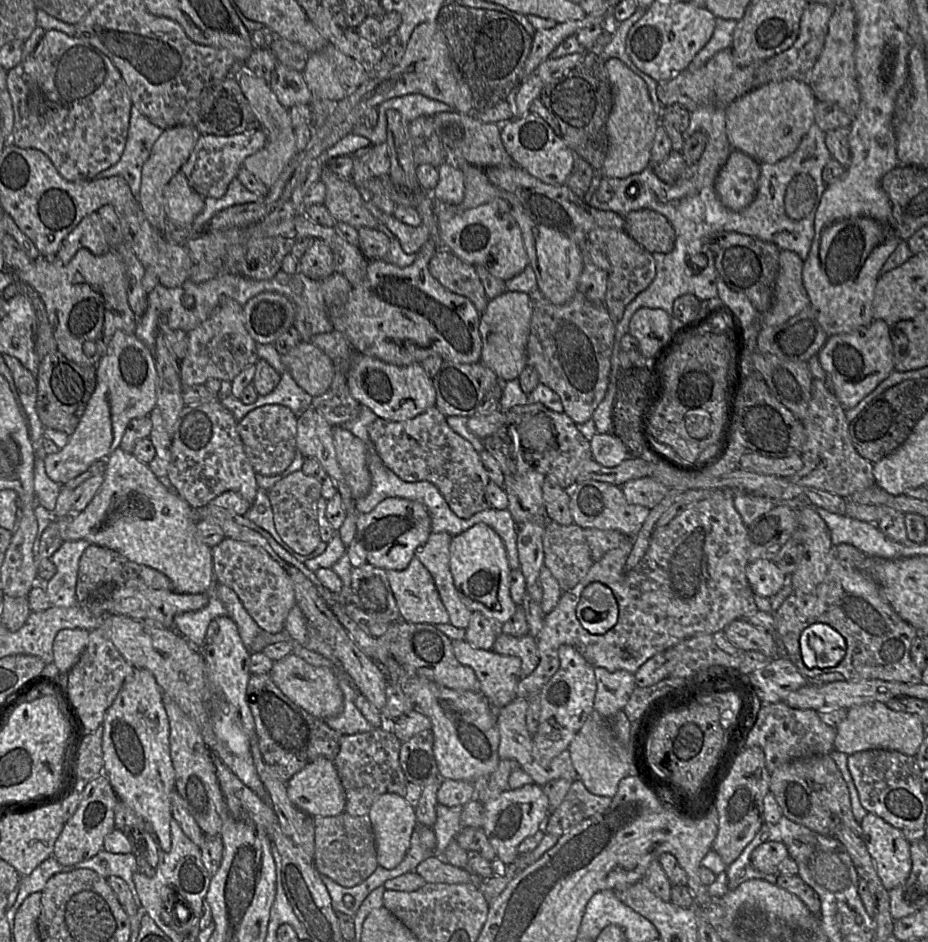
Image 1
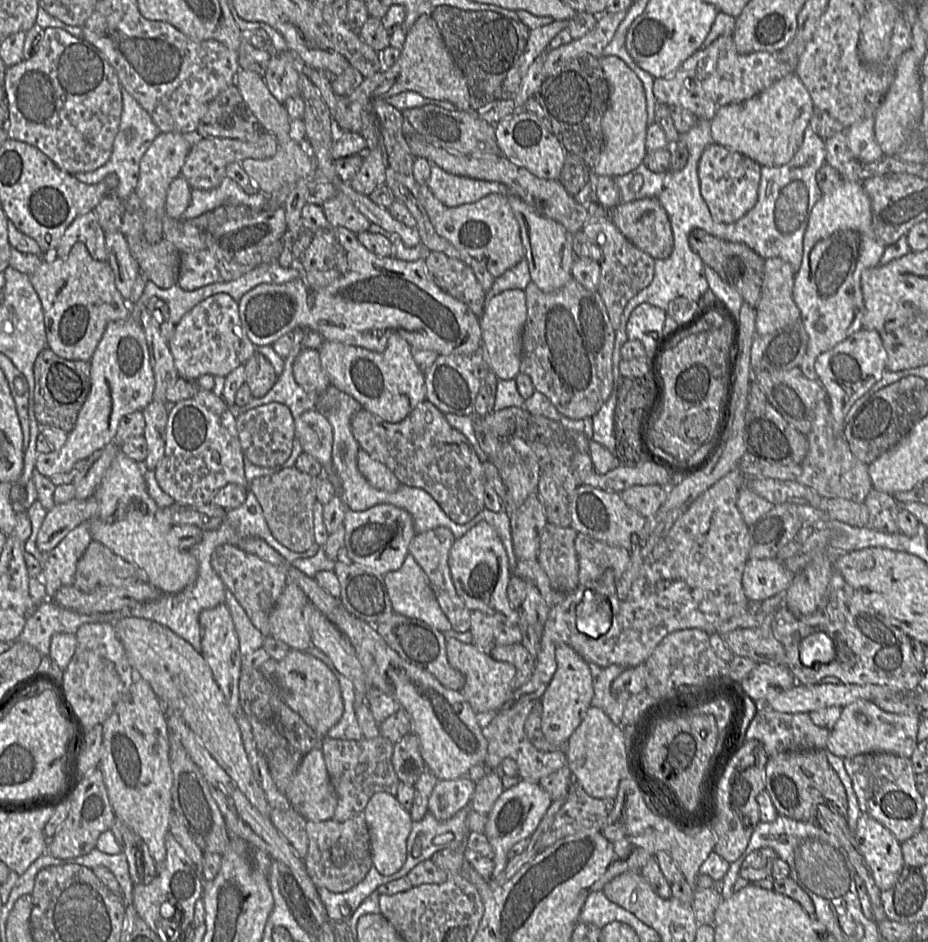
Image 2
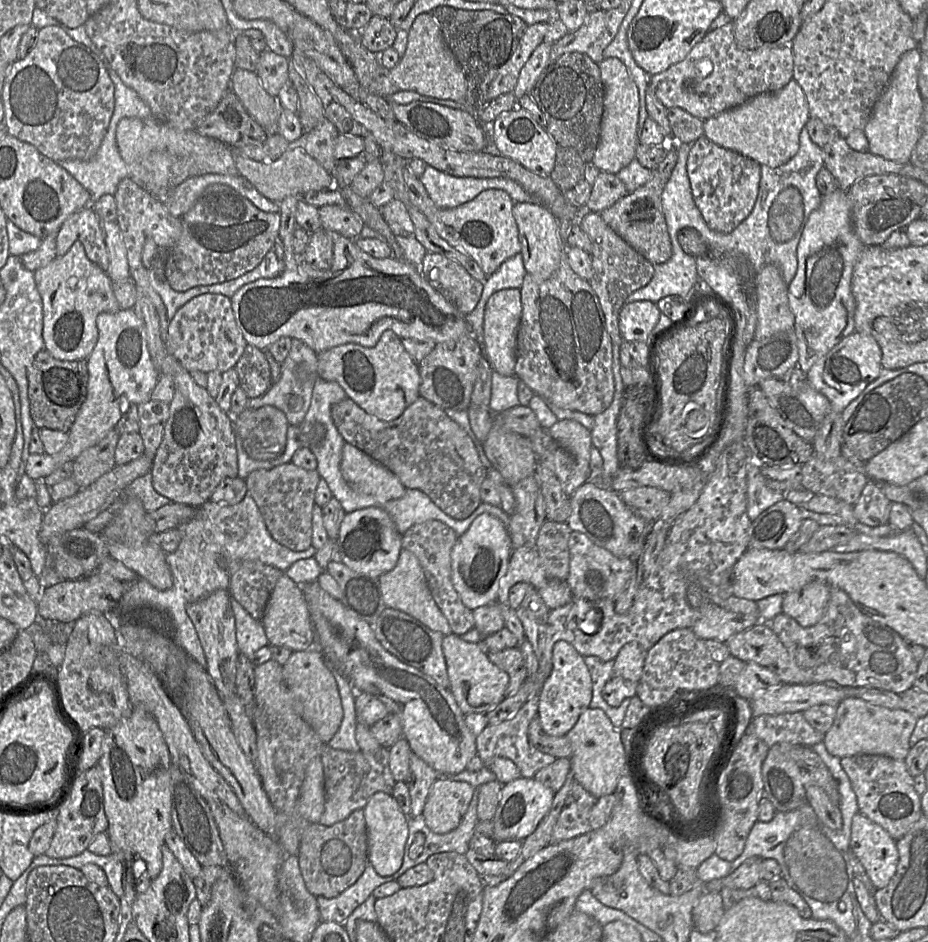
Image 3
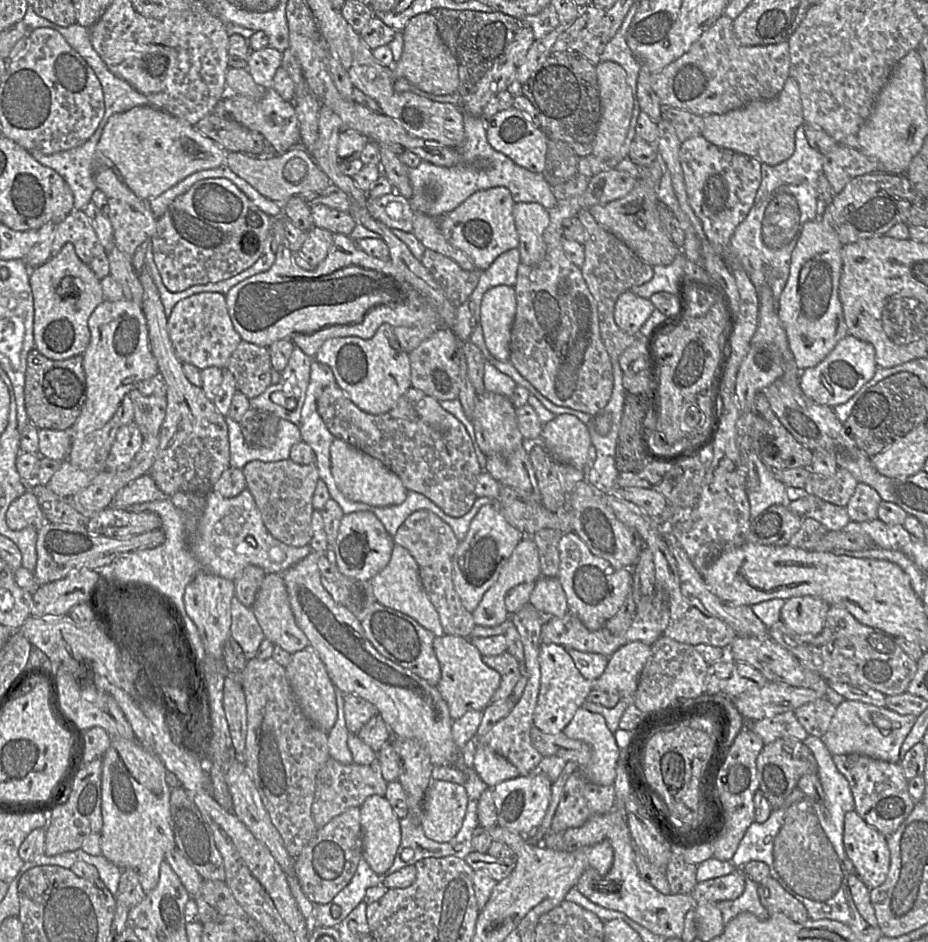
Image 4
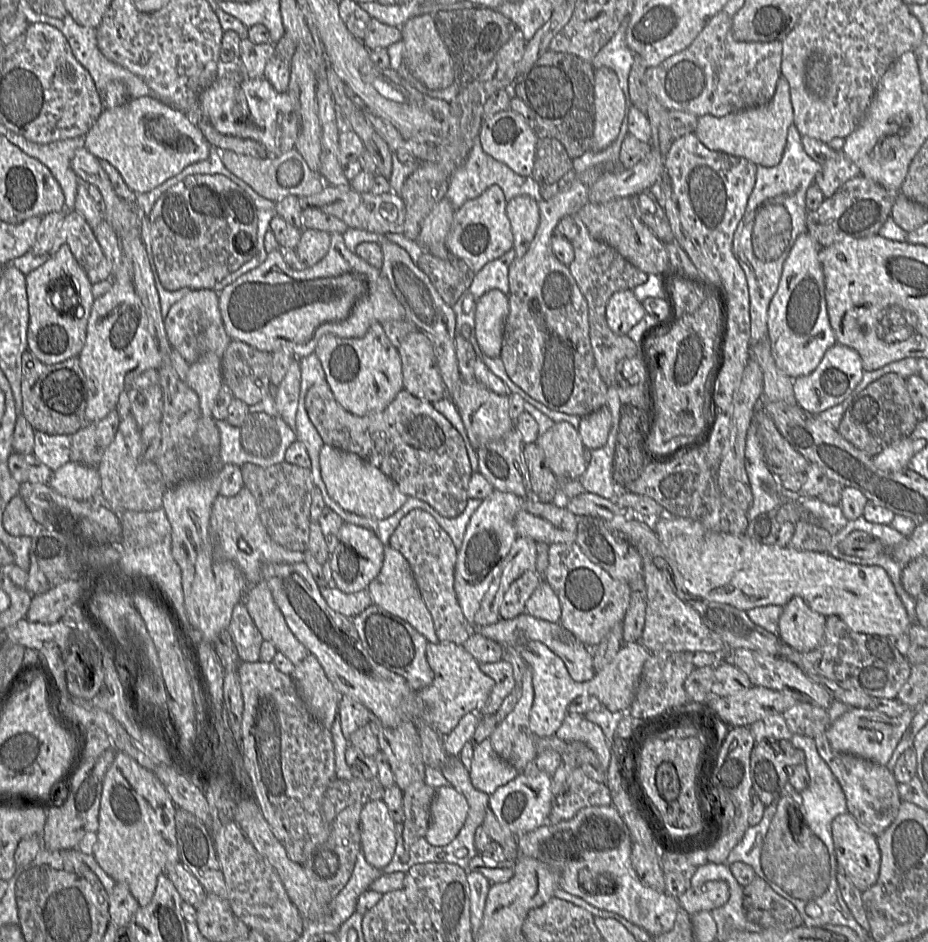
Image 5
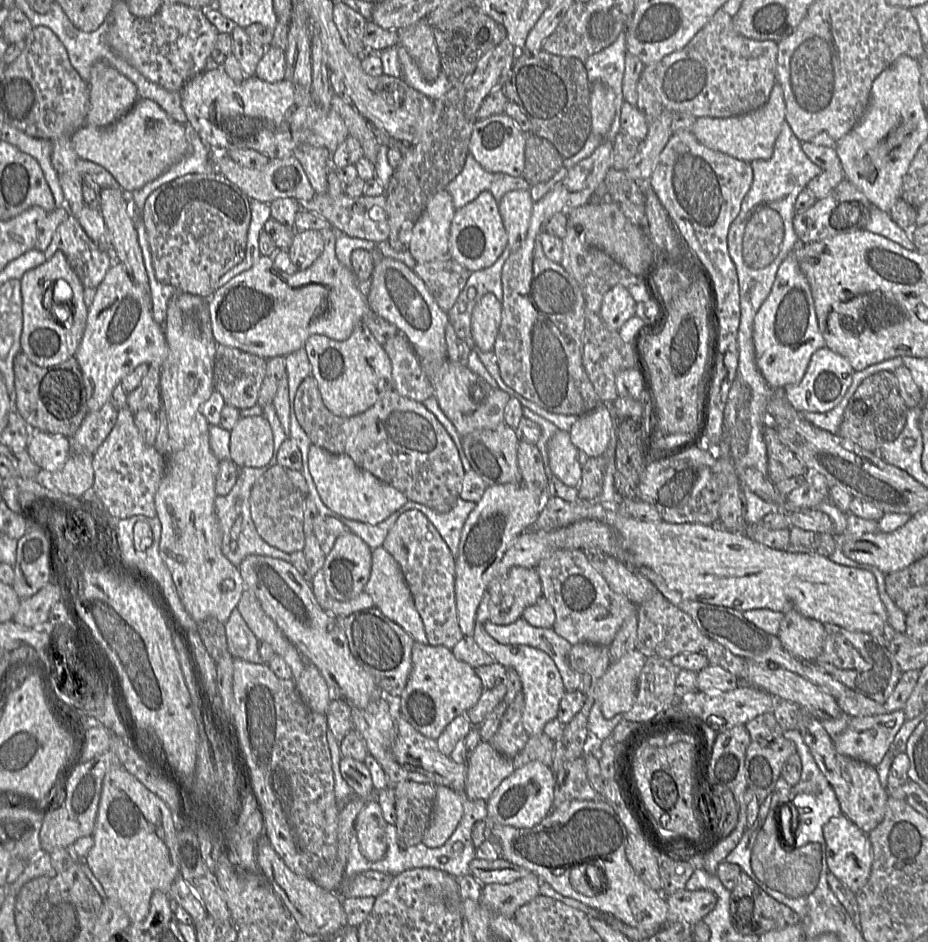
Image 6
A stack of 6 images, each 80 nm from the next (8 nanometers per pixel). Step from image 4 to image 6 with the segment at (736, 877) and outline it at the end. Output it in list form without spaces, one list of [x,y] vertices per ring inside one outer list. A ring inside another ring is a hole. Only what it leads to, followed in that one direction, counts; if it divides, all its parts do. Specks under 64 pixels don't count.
[[[682,889],[665,897],[668,905],[667,924],[687,922],[693,926],[712,911],[717,902],[715,893],[706,889]]]

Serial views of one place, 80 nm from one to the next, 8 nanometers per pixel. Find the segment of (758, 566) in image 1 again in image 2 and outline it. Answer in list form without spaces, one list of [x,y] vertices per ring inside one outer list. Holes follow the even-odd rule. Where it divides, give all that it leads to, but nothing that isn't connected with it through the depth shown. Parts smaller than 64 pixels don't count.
[[[776,558],[748,559],[742,575],[744,594],[750,601],[764,601],[785,592],[795,574]]]

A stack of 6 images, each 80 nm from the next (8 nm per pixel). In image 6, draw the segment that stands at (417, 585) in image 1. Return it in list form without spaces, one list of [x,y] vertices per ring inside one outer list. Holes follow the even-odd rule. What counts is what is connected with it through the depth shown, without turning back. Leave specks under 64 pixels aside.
[[[382,546],[372,550],[371,574],[364,591],[372,597],[375,606],[386,617],[401,626],[415,642],[428,644],[423,621],[415,607],[403,572],[394,557]]]

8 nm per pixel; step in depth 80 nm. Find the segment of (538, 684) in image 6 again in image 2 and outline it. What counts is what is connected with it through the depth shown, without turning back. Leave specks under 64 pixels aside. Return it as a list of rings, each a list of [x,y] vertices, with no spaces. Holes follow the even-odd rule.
[[[560,643],[555,649],[557,669],[541,696],[541,730],[546,740],[554,746],[565,746],[573,731],[579,726],[590,707],[594,690],[588,663],[570,646]]]

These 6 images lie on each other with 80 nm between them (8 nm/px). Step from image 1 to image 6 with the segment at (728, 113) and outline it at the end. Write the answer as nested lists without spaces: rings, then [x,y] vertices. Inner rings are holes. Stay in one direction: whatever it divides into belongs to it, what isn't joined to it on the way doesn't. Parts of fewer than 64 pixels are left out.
[[[776,82],[764,106],[739,116],[697,118],[691,131],[698,141],[706,147],[750,163],[754,160],[771,158],[775,142],[781,132],[782,124],[785,122],[785,115],[786,103],[783,89]]]

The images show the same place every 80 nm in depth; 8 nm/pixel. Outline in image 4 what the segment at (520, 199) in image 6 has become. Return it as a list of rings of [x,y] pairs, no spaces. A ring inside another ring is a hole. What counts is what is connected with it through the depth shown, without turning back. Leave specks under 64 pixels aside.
[[[520,202],[513,206],[513,217],[519,239],[520,262],[529,266],[540,263],[546,253],[543,234],[549,225],[548,210],[535,202]]]

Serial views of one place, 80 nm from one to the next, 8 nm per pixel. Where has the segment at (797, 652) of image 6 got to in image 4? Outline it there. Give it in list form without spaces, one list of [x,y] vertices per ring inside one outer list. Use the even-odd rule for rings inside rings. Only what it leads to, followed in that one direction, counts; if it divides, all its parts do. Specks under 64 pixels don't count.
[[[810,595],[785,600],[780,611],[780,621],[798,635],[818,635],[824,626],[830,605]]]

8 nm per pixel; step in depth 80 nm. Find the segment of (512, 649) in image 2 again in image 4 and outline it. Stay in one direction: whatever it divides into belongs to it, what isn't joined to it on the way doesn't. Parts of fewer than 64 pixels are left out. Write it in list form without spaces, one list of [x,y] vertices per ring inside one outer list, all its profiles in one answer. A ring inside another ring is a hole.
[[[507,651],[495,656],[484,656],[483,661],[501,676],[500,685],[493,694],[490,703],[504,701],[510,697],[520,679],[520,665],[518,661]]]

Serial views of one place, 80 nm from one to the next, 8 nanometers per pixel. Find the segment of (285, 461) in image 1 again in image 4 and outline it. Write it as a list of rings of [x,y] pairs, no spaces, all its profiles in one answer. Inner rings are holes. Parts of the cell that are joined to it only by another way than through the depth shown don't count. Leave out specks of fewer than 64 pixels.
[[[249,409],[239,423],[247,445],[254,448],[272,446],[277,439],[279,420],[270,412]]]

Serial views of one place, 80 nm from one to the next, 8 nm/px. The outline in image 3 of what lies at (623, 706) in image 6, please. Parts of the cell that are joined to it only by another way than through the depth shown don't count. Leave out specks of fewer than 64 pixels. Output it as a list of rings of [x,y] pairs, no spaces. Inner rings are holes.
[[[637,642],[625,644],[613,660],[612,677],[638,683],[642,674],[647,651]]]

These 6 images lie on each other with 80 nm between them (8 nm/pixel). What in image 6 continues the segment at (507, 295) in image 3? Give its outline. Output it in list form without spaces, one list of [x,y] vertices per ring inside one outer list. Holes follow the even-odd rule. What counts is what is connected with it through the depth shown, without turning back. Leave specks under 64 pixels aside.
[[[492,293],[485,294],[473,309],[472,336],[483,352],[492,352],[502,319],[502,303]]]

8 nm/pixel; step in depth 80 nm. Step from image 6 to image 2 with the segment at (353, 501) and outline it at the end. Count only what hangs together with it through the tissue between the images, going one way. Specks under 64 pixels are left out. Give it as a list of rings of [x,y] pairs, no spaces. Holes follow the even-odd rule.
[[[361,447],[357,453],[357,467],[368,483],[376,489],[395,492],[401,485],[386,465],[370,457]]]

